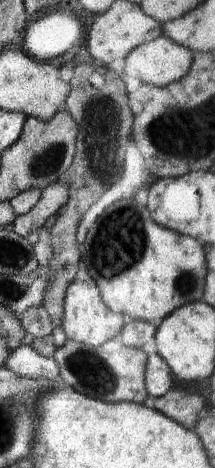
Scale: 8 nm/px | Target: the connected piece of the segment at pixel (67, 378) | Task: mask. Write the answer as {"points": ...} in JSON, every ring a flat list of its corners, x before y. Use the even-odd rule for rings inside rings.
{"points":[[119,336,93,348,67,338,66,342,56,350,53,359,59,368,59,383,66,388,72,387,88,398,107,403,124,401,144,405,148,397,145,385,148,355,142,348,132,348,122,344]]}

